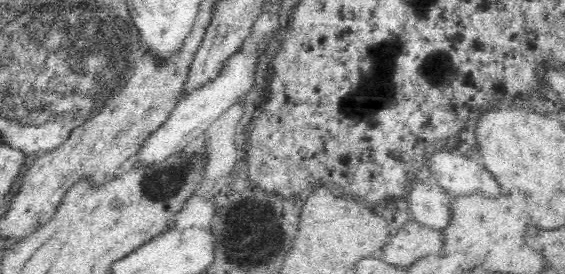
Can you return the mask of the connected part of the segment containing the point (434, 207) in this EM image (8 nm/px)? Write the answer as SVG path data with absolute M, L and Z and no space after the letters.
M426 176L422 178L424 180L415 181L408 191L410 219L432 228L444 228L448 222L448 194L438 190Z

